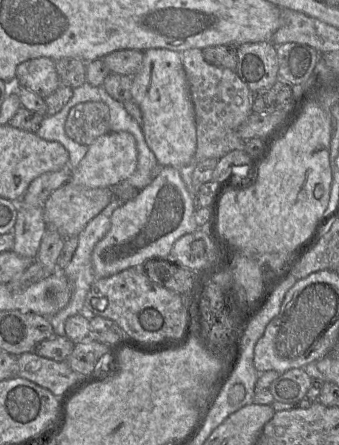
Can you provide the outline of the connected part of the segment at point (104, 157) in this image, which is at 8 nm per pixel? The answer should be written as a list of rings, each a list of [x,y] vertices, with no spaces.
[[[125,131],[108,132],[98,137],[76,168],[71,170],[69,182],[89,188],[109,188],[127,180],[135,172],[138,152],[134,136]]]

